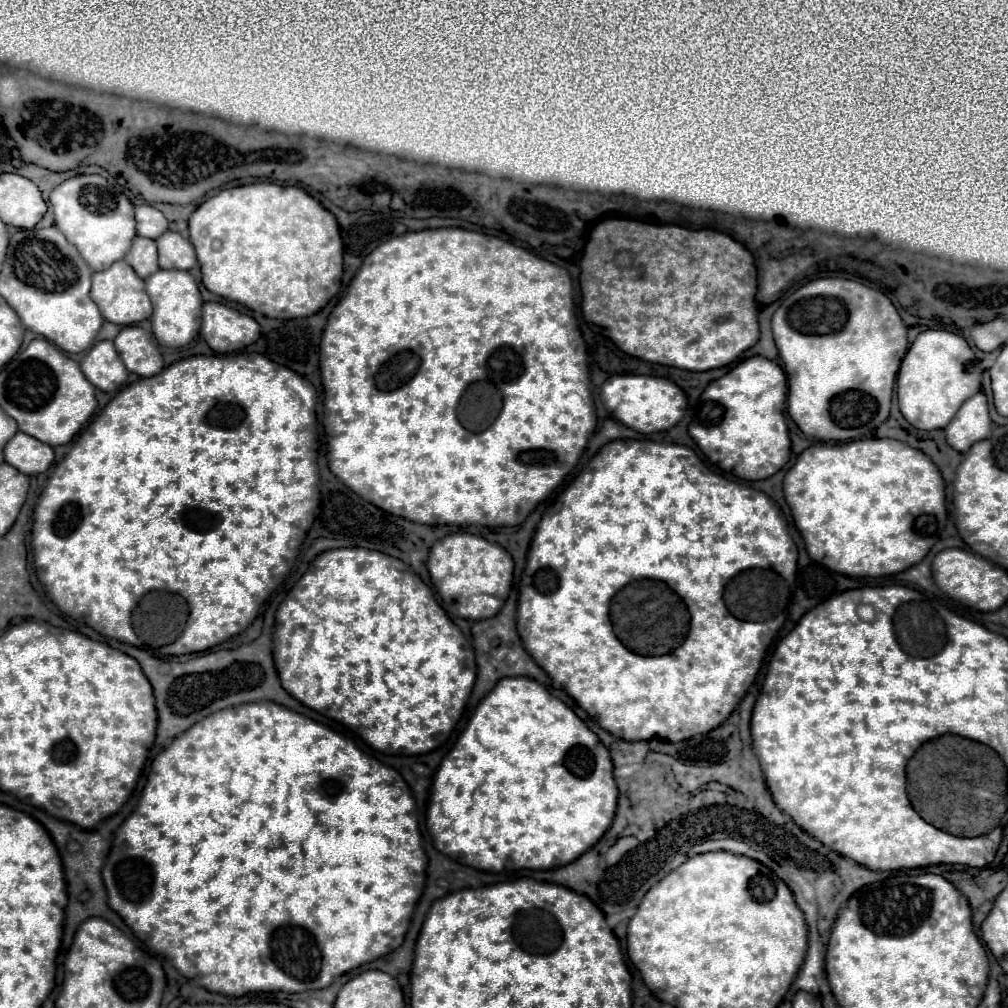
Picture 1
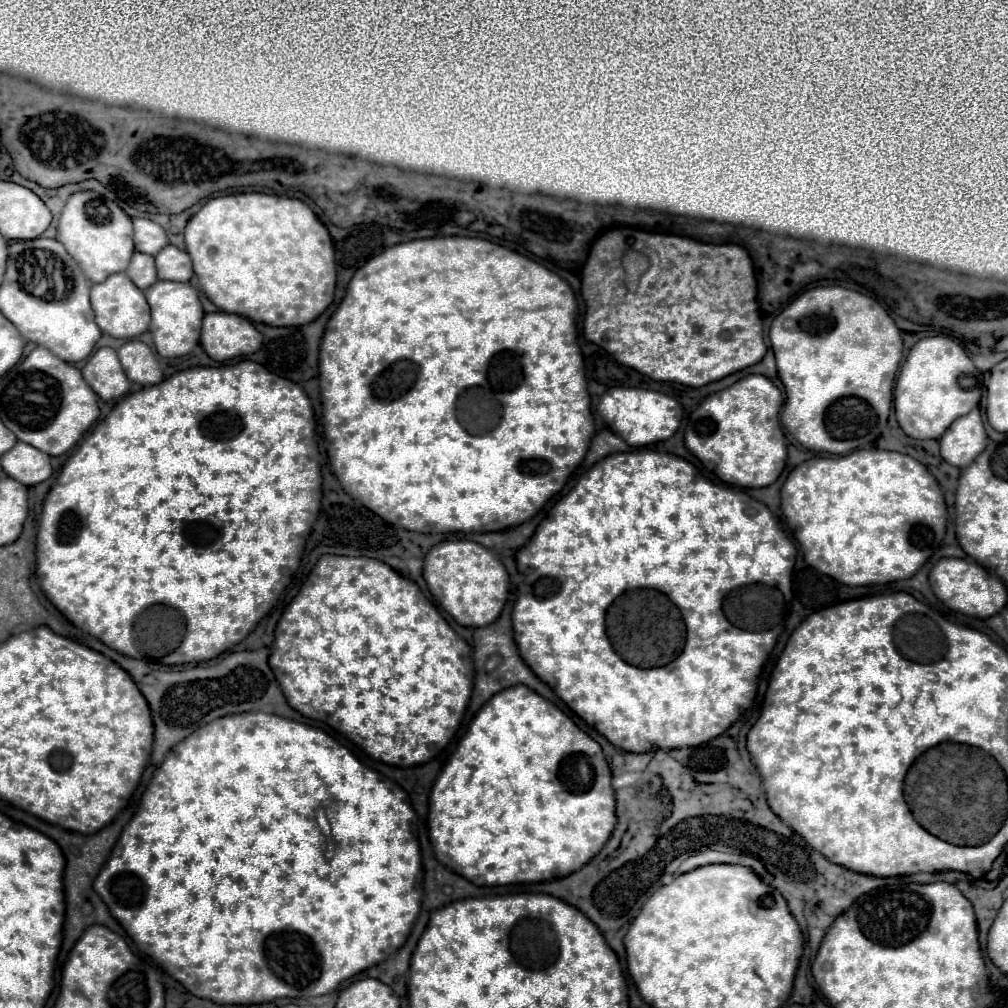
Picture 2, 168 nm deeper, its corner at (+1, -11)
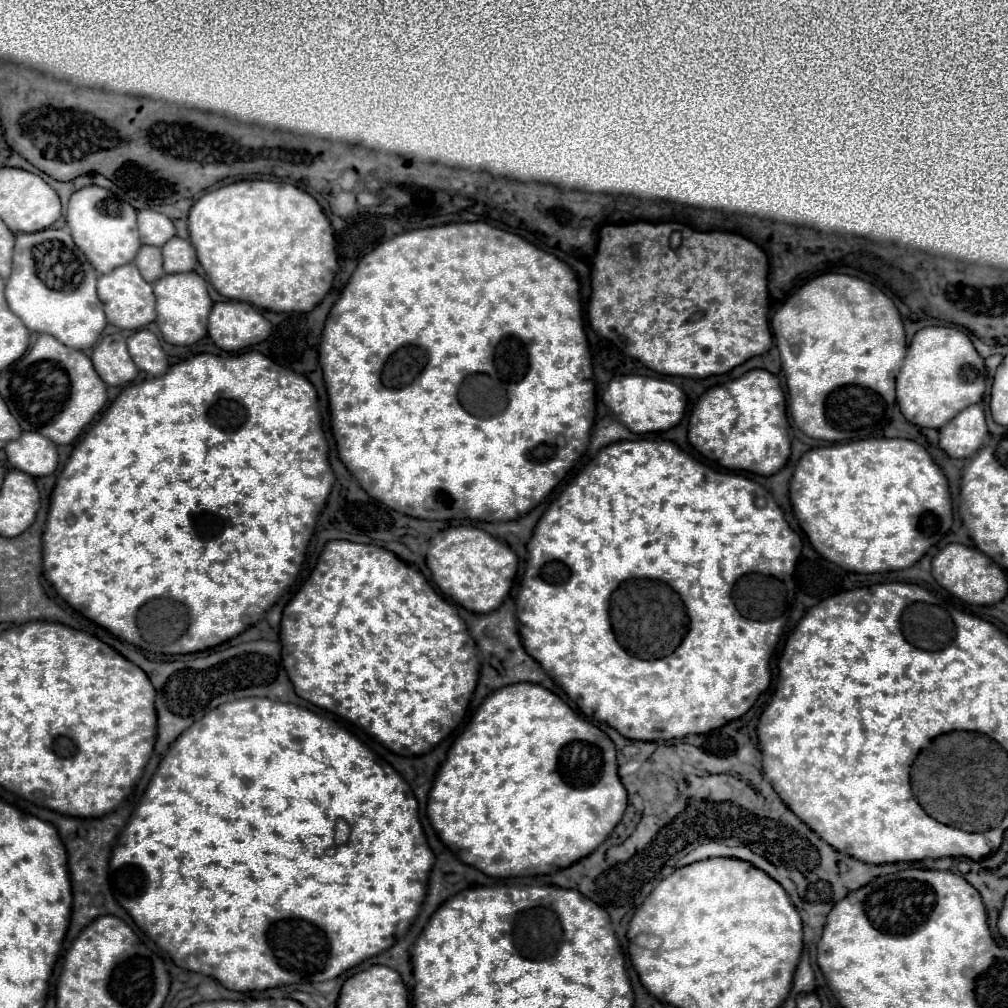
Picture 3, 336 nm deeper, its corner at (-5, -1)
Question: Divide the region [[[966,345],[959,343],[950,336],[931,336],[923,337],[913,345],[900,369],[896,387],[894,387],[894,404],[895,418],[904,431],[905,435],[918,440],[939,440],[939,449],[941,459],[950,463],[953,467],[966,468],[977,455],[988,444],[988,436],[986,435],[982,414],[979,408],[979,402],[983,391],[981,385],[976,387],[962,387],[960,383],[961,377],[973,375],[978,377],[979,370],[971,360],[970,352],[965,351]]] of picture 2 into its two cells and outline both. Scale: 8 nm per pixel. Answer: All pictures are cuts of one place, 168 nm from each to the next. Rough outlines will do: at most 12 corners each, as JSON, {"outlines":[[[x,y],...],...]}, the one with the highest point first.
{"outlines":[[[950,336],[910,349],[892,408],[905,435],[940,440],[979,407],[980,375]],[[980,408],[940,436],[941,459],[966,468],[988,444]]]}

